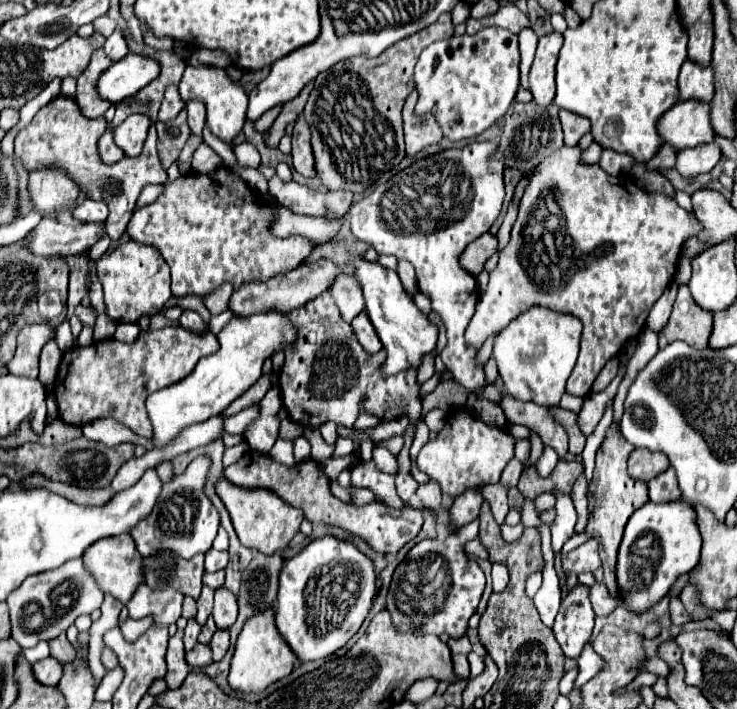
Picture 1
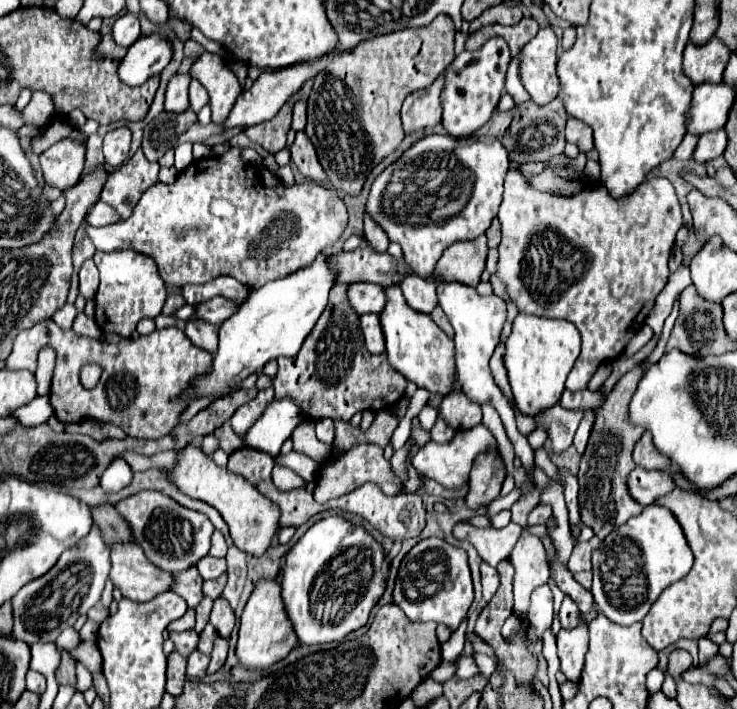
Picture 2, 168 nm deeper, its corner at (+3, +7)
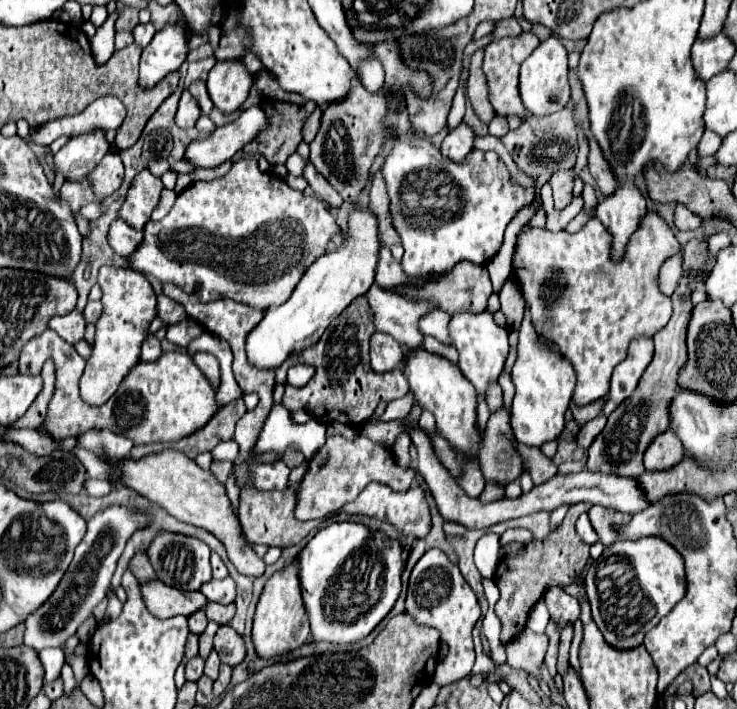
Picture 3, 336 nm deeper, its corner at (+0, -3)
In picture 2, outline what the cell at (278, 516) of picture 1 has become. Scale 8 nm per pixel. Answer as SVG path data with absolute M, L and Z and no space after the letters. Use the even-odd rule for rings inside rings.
M189 446L185 450L181 450L177 454L177 462L171 468L165 468L167 478L189 498L197 498L201 502L207 502L209 506L213 506L221 518L225 520L225 524L229 526L229 534L233 538L233 544L251 556L261 556L275 532L279 530L277 520L279 520L279 508L277 504L273 504L269 498L261 496L261 492L257 492L257 488L253 488L253 484L249 484L247 480L243 480L237 474L231 474L227 468L221 468L213 462L213 458L205 456L199 448Z

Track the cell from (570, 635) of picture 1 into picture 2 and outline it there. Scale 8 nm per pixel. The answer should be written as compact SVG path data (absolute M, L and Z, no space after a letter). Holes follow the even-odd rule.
M583 620L575 630L561 630L557 636L561 672L567 676L569 682L577 682L581 678L587 640L589 640L589 634L587 634L587 624Z

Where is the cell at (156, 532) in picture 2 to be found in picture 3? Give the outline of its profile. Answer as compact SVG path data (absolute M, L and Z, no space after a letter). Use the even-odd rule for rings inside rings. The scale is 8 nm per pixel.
M160 530L148 546L148 558L152 562L152 568L156 570L158 580L162 580L168 586L174 586L180 590L200 590L200 586L204 582L212 580L210 548L206 542L202 542L198 538Z

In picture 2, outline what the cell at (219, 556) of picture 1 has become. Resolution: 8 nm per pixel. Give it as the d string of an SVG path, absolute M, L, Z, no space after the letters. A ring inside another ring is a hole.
M205 556L205 560L199 560L199 562L197 562L197 570L199 570L199 574L203 576L203 580L215 580L215 578L219 578L221 574L227 572L227 564L225 564L223 558L217 560L217 558L213 558L213 556Z

